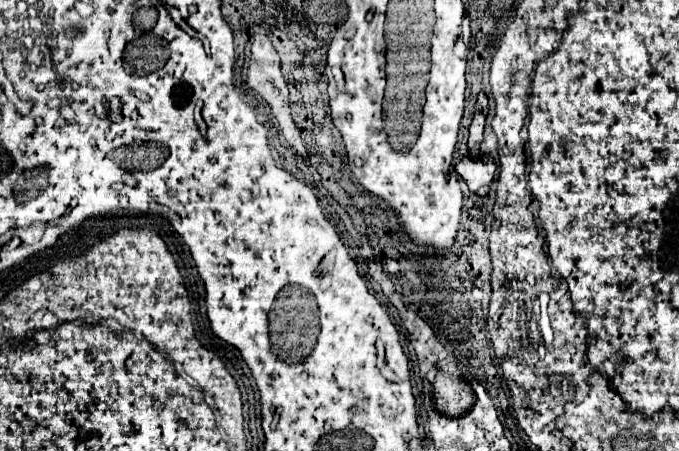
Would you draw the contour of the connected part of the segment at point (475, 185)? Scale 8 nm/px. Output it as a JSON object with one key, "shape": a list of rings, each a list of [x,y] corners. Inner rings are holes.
{"shape":[[[464,156],[458,164],[456,164],[456,172],[462,176],[462,180],[468,184],[468,188],[474,192],[474,194],[488,194],[488,186],[494,178],[494,172],[496,172],[496,164],[488,158],[478,158],[478,160],[472,160],[468,156]]]}

